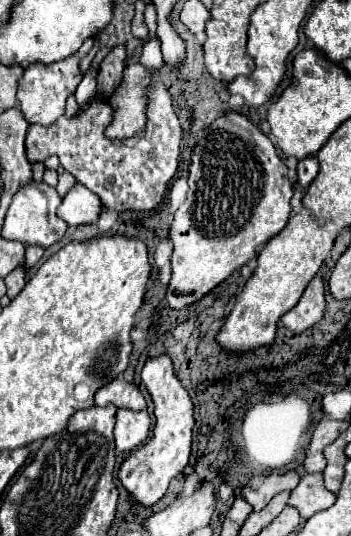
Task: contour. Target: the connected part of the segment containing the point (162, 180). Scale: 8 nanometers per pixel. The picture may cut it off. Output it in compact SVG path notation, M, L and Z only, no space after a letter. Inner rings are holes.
M155 77L153 89L149 93L149 109L147 109L147 129L141 135L131 139L107 139L103 135L105 127L111 123L113 110L109 101L97 93L91 103L79 107L79 113L71 119L61 117L55 125L31 125L27 131L25 147L29 161L45 161L51 155L57 155L65 171L77 177L79 183L89 187L99 195L101 205L113 211L151 211L155 209L167 183L175 177L179 167L179 145L183 137L183 127L179 117L173 111L171 97L165 85Z

